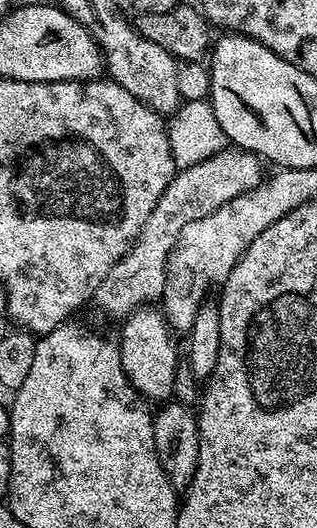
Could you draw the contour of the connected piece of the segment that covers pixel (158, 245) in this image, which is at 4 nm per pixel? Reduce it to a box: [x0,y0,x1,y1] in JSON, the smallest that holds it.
[93,148,264,320]

